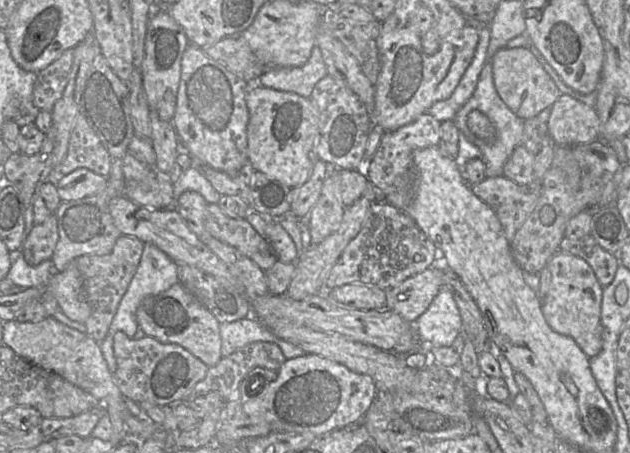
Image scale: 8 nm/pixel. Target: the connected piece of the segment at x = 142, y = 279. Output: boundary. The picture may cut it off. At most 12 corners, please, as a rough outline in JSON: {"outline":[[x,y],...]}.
{"outline":[[145,243],[136,273],[99,342],[112,373],[114,333],[133,338],[148,296],[178,283],[178,264]]}

